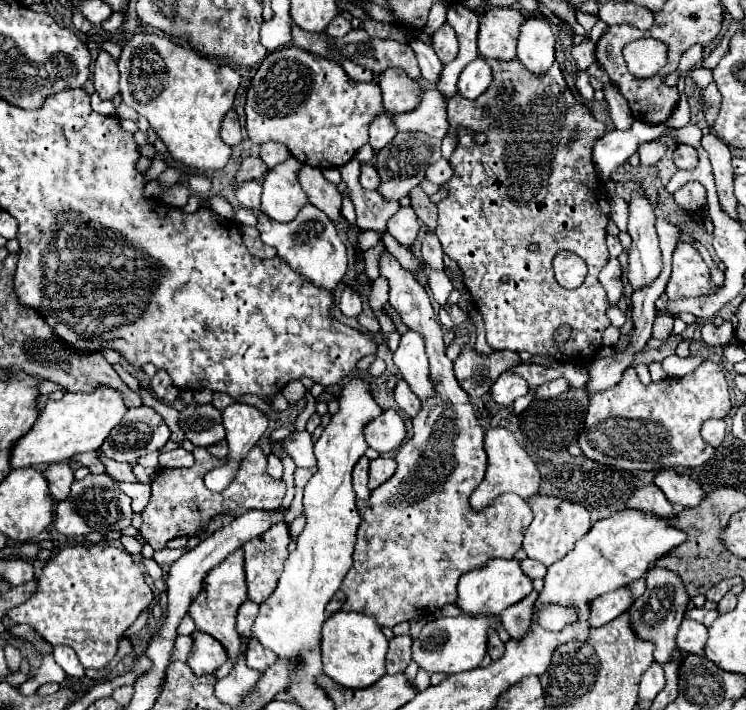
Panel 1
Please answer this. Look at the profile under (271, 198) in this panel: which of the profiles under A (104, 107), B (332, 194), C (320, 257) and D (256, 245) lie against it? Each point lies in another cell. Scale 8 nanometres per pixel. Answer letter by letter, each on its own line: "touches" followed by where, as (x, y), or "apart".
A: apart
B: touches (301, 185)
C: touches (282, 221)
D: apart

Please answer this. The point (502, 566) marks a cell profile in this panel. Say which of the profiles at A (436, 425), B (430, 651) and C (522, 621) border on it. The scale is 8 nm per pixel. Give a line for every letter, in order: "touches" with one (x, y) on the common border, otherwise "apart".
A: touches (474, 569)
B: touches (480, 613)
C: touches (516, 603)

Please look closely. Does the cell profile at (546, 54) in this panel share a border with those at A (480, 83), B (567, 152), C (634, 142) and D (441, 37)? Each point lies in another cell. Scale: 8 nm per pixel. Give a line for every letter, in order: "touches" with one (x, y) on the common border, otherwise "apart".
A: apart
B: touches (529, 69)
C: apart
D: apart

